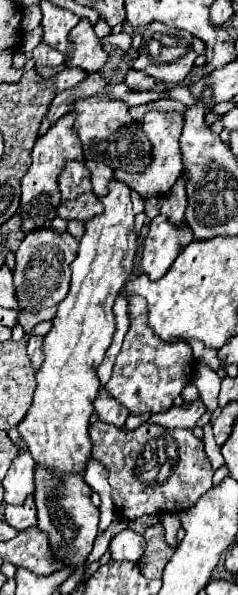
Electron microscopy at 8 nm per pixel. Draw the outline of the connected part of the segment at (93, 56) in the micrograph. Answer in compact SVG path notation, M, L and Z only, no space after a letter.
M81 19L77 27L69 31L69 39L75 45L69 59L65 59L65 67L79 67L85 73L95 73L107 63L107 53L101 47L101 39L95 35L87 19Z

